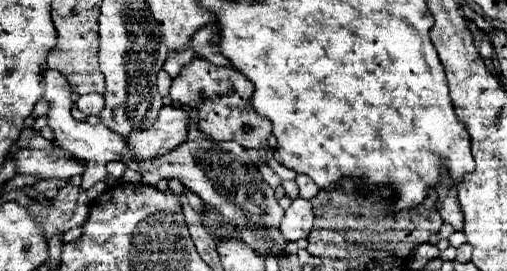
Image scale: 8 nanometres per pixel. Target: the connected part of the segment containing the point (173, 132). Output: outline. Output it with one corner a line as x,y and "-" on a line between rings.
163,106
151,130
131,132
125,138
125,142
129,152
137,160
147,160
149,156
163,156
165,152
177,148
177,144
185,142
187,126
189,126
189,116
185,110

